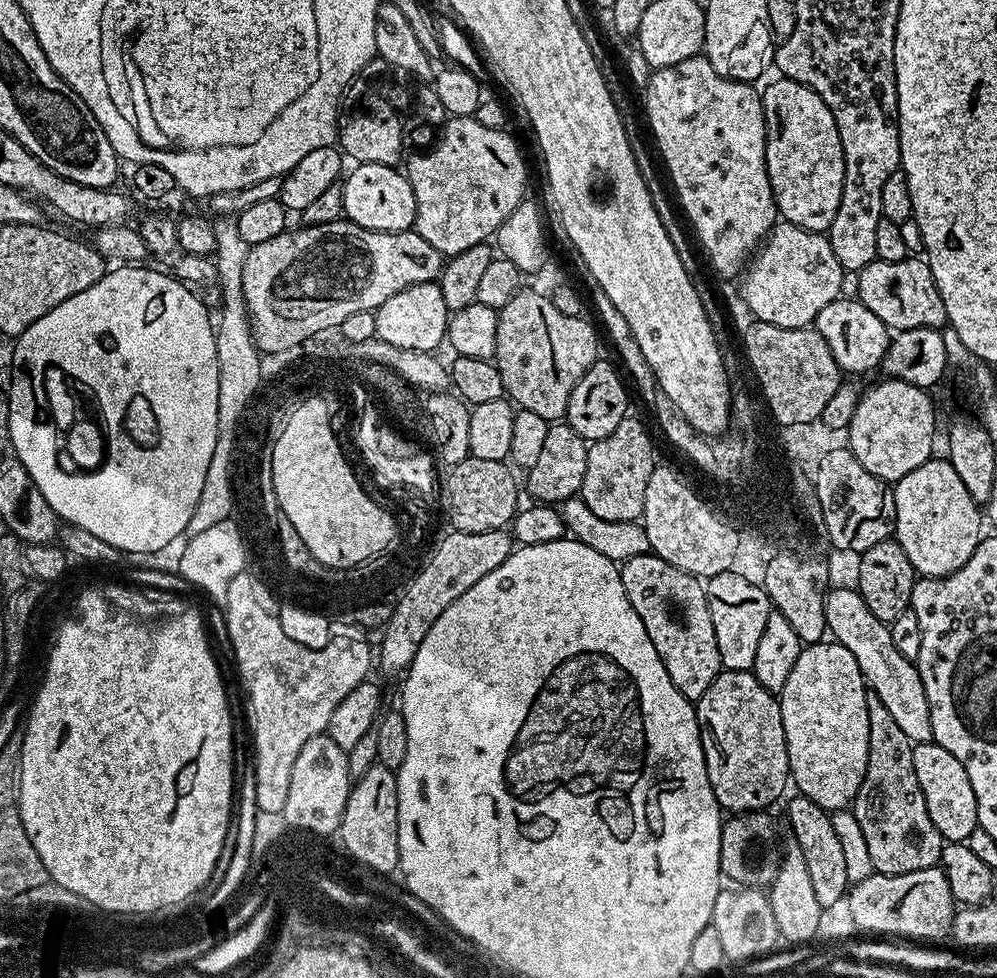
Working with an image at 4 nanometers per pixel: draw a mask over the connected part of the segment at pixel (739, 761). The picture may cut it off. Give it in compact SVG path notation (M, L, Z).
M722 670L714 678L714 682L710 682L706 694L695 701L694 707L706 758L706 774L721 809L728 814L771 809L771 804L790 788L786 730L782 726L782 710L777 693L766 690L766 686L762 686L762 682L758 682L752 672Z

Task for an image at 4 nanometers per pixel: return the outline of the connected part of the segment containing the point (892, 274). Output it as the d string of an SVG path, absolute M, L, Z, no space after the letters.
M909 258L902 262L877 259L863 268L855 280L855 295L866 306L866 310L882 318L889 330L905 332L911 328L943 329L948 324L946 306L942 306L942 298L938 294L938 286L927 259Z

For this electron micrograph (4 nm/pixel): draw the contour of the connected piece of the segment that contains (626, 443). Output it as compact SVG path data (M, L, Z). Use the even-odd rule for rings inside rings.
M629 414L624 417L622 422L618 422L618 427L606 438L598 438L591 441L586 454L586 478L582 478L579 499L590 506L598 518L606 522L630 522L631 520L639 521L644 515L644 503L646 502L646 485L650 483L650 474L658 467L656 460L656 448L652 445L652 436L648 433L648 428L640 420L635 420L635 415Z

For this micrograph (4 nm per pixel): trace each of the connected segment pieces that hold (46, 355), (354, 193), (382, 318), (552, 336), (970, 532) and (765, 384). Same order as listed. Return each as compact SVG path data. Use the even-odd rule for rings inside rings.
M116 266L105 271L103 278L94 282L90 290L82 290L82 294L74 294L74 298L66 298L50 314L42 314L38 322L34 322L15 341L16 349L12 352L12 385L6 388L10 402L10 438L11 451L20 459L22 466L34 478L38 490L42 490L42 498L50 502L61 521L78 526L82 530L90 530L102 538L102 542L110 542L110 546L119 548L121 553L128 552L160 552L167 544L184 536L186 526L190 522L190 514L194 514L194 506L198 506L198 494L202 494L202 482L206 482L206 470L210 466L210 458L216 449L216 431L218 430L218 354L216 353L216 334L210 326L207 310L194 298L191 287L176 279L175 275L155 272L144 266ZM53 364L63 375L73 376L79 380L88 380L92 390L100 392L100 404L104 404L104 416L108 416L108 428L112 428L112 460L108 460L108 468L100 472L100 476L88 476L88 480L72 480L72 476L60 476L56 469L56 460L52 460L52 428L48 428L48 420L44 420L44 412L50 405L44 400L42 378Z
M356 164L353 172L343 177L344 216L366 230L406 232L416 223L414 190L399 167Z
M422 282L406 286L406 290L398 290L398 294L386 298L386 302L376 308L375 314L376 339L390 346L398 346L402 350L435 353L436 347L445 343L450 313L446 298L442 298L439 283Z
M521 290L498 310L496 321L496 355L494 363L498 374L502 374L502 386L507 399L511 400L517 409L538 414L538 418L549 422L560 422L565 419L570 402L570 394L574 386L590 370L590 366L598 358L596 352L596 332L582 318L583 315L562 314L558 310L555 299L543 296L540 292Z
M946 458L927 460L918 470L910 470L895 481L896 527L894 538L906 550L906 558L921 577L948 576L958 570L980 545L981 509L970 498L962 478Z
M761 320L752 322L752 325L744 332L743 355L748 355L746 364L752 367L756 380L760 383L760 392L772 411L772 416L777 420L777 425L783 426L794 422L814 422L820 419L822 410L826 410L826 402L834 398L834 390L842 383L842 373L838 362L834 360L834 354L830 352L830 346L826 346L826 338L816 332L815 327L783 328L767 324Z

